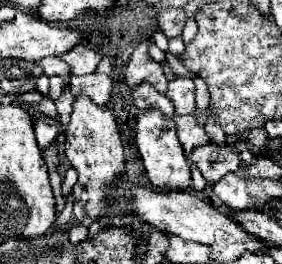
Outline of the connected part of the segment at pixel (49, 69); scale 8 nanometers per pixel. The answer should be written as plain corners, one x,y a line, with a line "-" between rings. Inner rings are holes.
48,57
48,59
42,59
38,65
42,67
44,75
48,75
48,77
52,77
52,75
60,75
60,77
64,77
64,79
70,79
68,65
66,65
62,59
58,59
58,57

